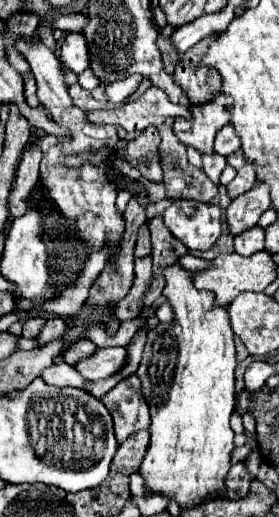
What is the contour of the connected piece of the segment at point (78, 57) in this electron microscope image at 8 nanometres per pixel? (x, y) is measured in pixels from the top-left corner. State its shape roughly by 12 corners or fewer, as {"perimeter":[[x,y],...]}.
{"perimeter":[[82,33],[64,35],[60,59],[74,73],[88,67]]}

